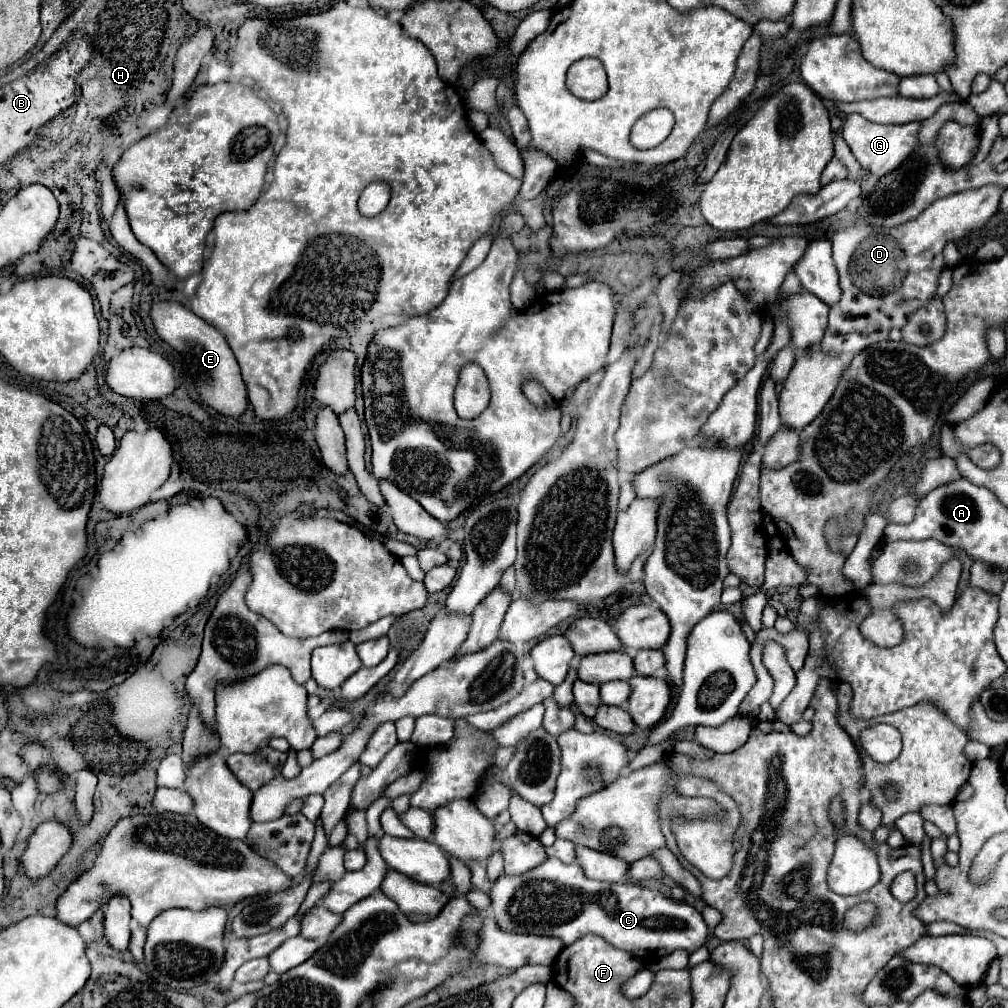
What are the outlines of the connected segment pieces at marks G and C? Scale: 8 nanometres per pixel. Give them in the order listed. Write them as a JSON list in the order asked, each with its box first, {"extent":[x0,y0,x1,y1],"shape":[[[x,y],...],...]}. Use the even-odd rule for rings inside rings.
[{"extent":[842,113,920,177],"shape":[[[852,113],[846,117],[842,135],[856,157],[856,161],[870,169],[876,177],[884,177],[890,171],[896,171],[916,149],[918,149],[918,133],[920,133],[920,123],[906,123],[906,125],[878,125],[868,119],[864,119],[858,113]]]},{"extent":[488,857,708,965],"shape":[[[554,857],[522,875],[500,875],[492,883],[488,897],[496,925],[502,931],[558,937],[564,945],[578,941],[586,933],[594,933],[604,937],[612,947],[628,951],[650,965],[676,949],[694,953],[708,937],[708,925],[694,907],[652,895],[652,889],[640,885],[592,881],[582,873],[578,863],[566,865]]]}]

